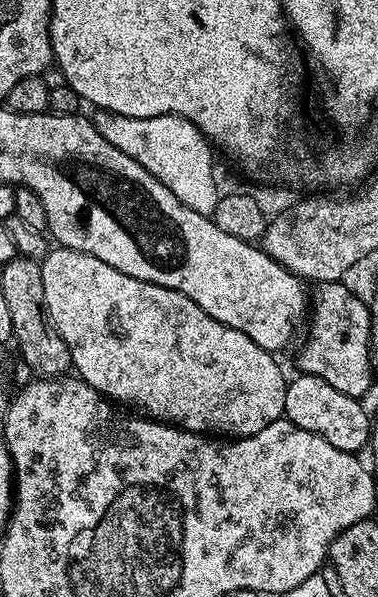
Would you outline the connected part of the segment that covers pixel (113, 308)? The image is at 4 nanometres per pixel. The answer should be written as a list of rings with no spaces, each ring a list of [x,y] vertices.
[[[54,247],[49,255],[40,261],[40,265],[43,274],[45,306],[53,327],[57,329],[63,342],[67,342],[67,350],[71,354],[73,363],[72,371],[110,401],[121,406],[128,406],[130,409],[144,414],[150,420],[159,420],[178,428],[184,428],[186,432],[216,434],[221,438],[240,438],[259,434],[259,430],[263,430],[263,426],[271,426],[271,422],[284,417],[287,376],[281,373],[281,368],[277,365],[278,357],[272,352],[263,350],[255,342],[251,342],[251,338],[247,338],[247,334],[239,334],[239,330],[235,330],[231,326],[223,326],[223,322],[215,322],[215,318],[211,318],[211,314],[207,314],[202,308],[195,306],[195,302],[191,302],[191,298],[187,298],[167,286],[131,278],[131,274],[123,274],[119,270],[107,266],[107,262],[99,262],[99,258],[95,258],[91,254],[83,254],[70,248]]]

